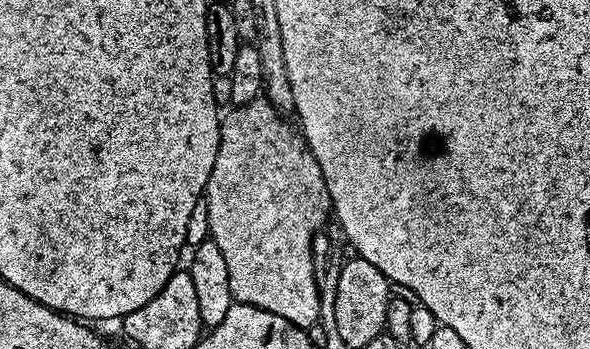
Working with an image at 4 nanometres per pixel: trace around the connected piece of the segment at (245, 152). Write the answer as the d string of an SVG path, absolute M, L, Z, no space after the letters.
M268 99L254 100L231 110L229 116L227 113L223 117L218 158L214 158L214 170L210 170L208 186L202 197L210 214L208 235L218 250L222 250L222 258L226 258L233 301L261 307L306 330L320 319L319 292L312 265L312 239L316 231L330 220L332 212L332 199L326 190L324 175L303 135L284 121L287 119Z

